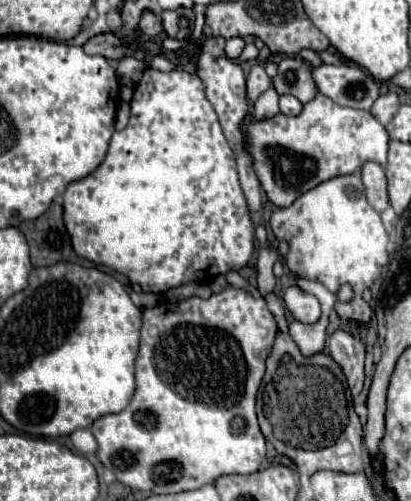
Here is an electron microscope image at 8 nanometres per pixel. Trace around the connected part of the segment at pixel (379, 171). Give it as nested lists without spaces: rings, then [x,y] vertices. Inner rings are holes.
[[[368,161],[362,167],[362,181],[366,187],[366,197],[368,203],[382,213],[388,207],[388,193],[386,193],[386,175],[384,175],[384,167],[380,163]]]

